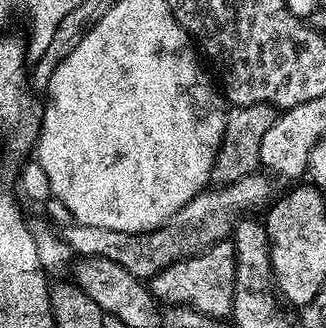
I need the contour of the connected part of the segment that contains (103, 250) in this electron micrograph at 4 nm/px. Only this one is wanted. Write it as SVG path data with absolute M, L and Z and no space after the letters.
M256 174L232 184L210 187L198 192L188 204L177 210L177 214L173 214L173 218L169 218L152 232L101 230L101 226L85 226L71 222L68 223L68 228L61 232L61 239L70 251L72 248L76 252L76 257L107 258L109 262L117 262L117 266L125 266L125 270L129 270L129 274L133 274L137 279L147 282L165 266L201 254L209 246L228 239L238 220L244 219L248 214L258 213L255 212L258 208L266 209L272 199L270 183L272 184L272 181L266 175Z

